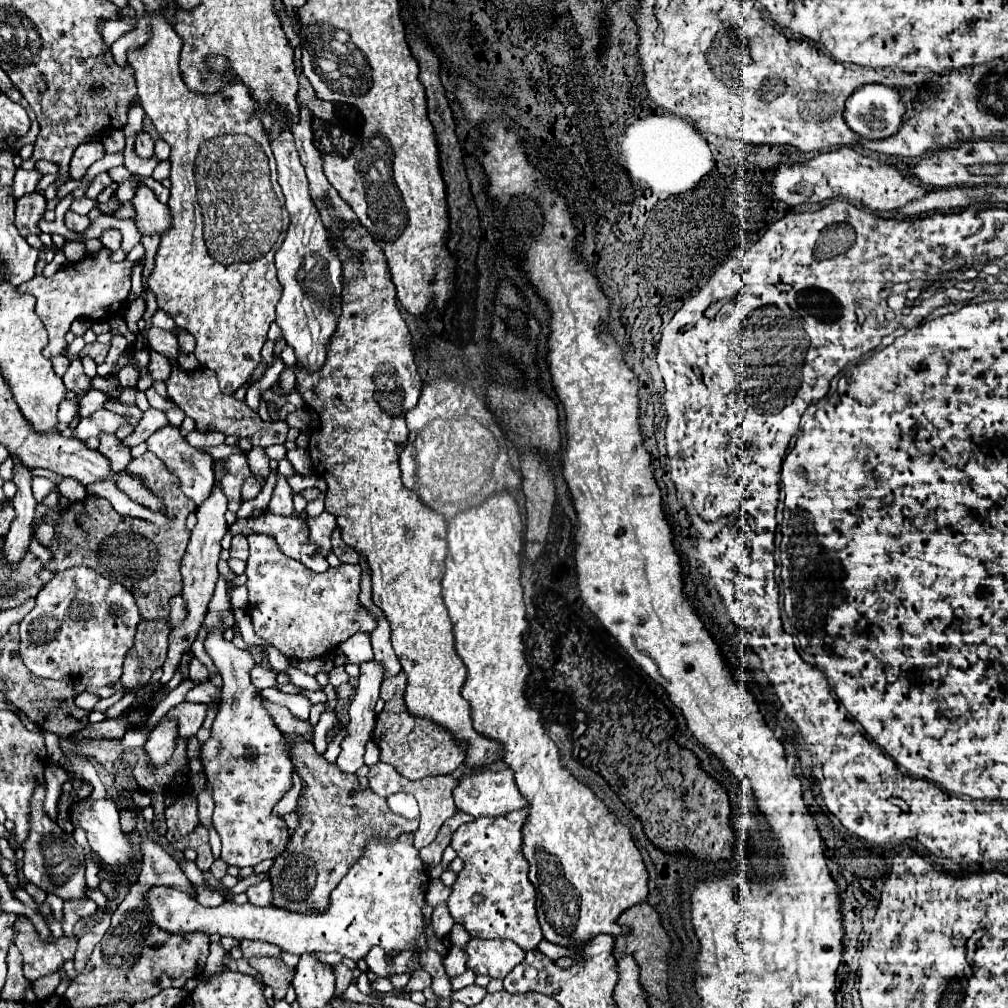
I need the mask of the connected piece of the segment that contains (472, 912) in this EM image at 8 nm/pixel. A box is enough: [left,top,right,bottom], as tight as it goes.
[449,811,543,951]

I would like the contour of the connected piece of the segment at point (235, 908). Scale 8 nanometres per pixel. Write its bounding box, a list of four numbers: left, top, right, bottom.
[147,833,429,961]

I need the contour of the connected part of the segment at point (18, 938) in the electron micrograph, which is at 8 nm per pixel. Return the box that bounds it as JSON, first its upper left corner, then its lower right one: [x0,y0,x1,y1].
[15,915,77,982]

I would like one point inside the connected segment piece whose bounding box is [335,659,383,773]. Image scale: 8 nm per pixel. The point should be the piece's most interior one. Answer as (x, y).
(361, 715)

